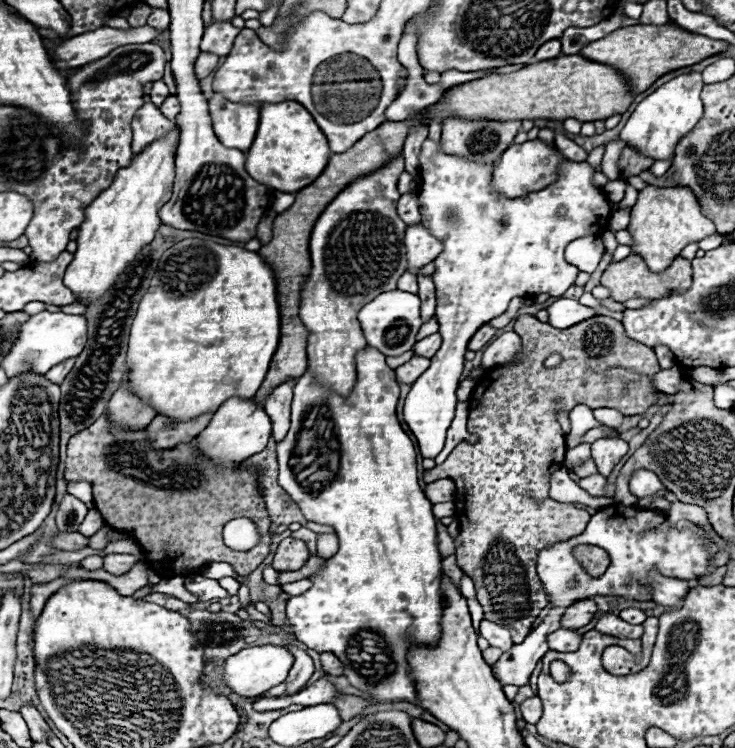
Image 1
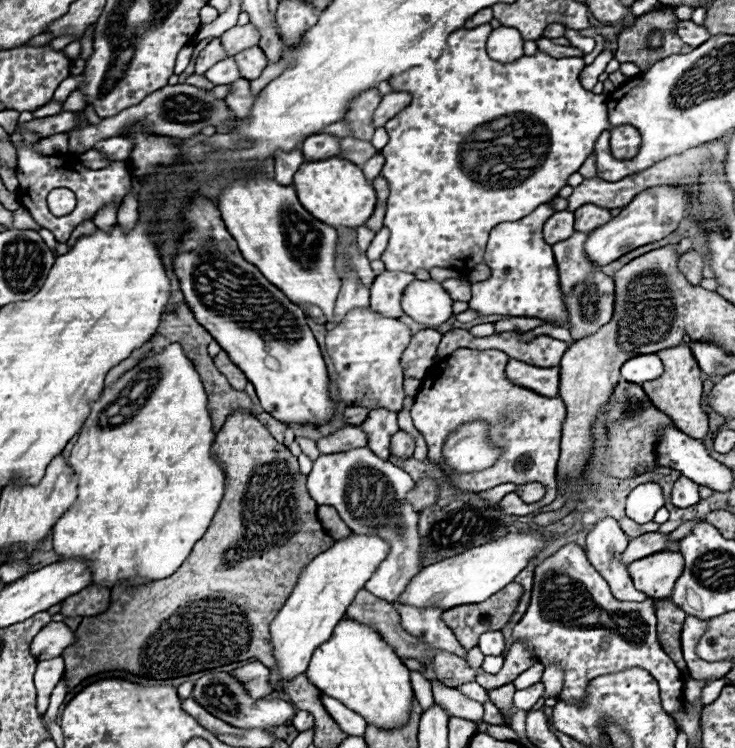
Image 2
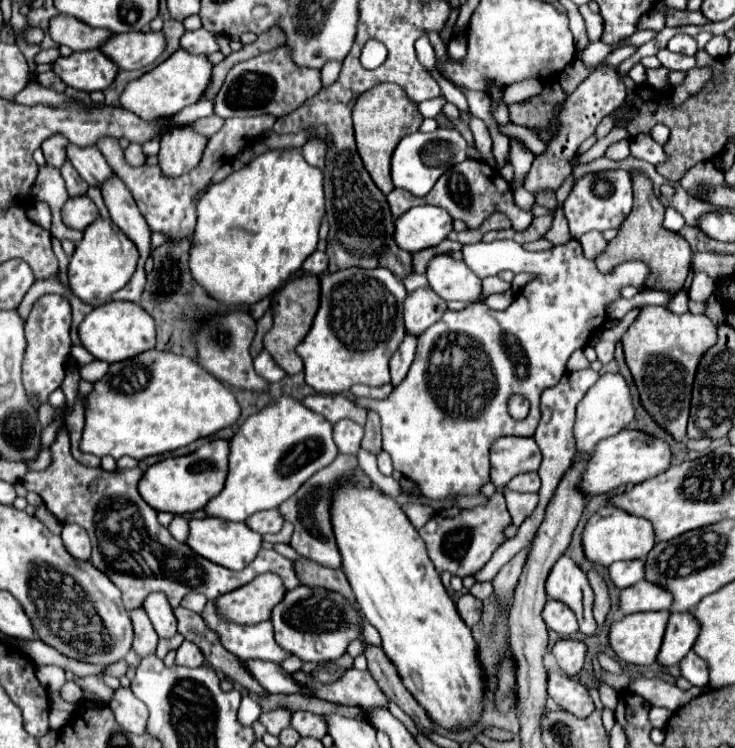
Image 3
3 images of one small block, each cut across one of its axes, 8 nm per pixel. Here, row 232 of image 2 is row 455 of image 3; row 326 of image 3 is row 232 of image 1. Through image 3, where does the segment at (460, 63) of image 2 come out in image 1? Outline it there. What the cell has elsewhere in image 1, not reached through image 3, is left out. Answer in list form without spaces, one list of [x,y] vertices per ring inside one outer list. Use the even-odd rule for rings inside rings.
[[[426,140],[424,142],[424,148],[420,152],[420,166],[418,166],[418,172],[420,172],[420,190],[418,190],[418,204],[420,204],[420,214],[422,214],[422,224],[424,228],[428,228],[428,232],[432,232],[436,238],[444,240],[444,250],[440,252],[440,256],[434,260],[434,274],[432,274],[432,280],[436,284],[436,320],[440,324],[438,332],[442,336],[442,346],[440,350],[436,352],[436,356],[432,358],[432,364],[430,368],[412,384],[412,390],[408,392],[406,400],[404,400],[404,422],[408,424],[410,432],[416,436],[418,440],[418,446],[420,446],[420,454],[424,458],[436,458],[438,452],[442,450],[444,446],[444,440],[446,440],[446,430],[454,418],[454,408],[456,408],[456,390],[458,390],[458,384],[460,384],[460,376],[462,376],[462,364],[464,364],[464,352],[468,350],[468,340],[474,336],[474,332],[484,326],[486,322],[490,322],[492,318],[498,318],[500,314],[506,312],[508,304],[512,298],[516,296],[532,296],[532,294],[550,294],[550,296],[562,296],[576,280],[576,274],[580,272],[576,266],[568,264],[566,258],[564,258],[564,250],[566,250],[566,244],[570,244],[572,240],[576,238],[582,238],[582,236],[588,236],[588,234],[602,234],[606,232],[608,228],[608,218],[610,218],[610,210],[608,210],[608,200],[602,192],[602,188],[596,188],[592,184],[592,166],[588,162],[570,162],[570,160],[564,161],[560,168],[558,168],[558,178],[554,184],[550,184],[548,188],[544,190],[538,190],[538,192],[528,192],[526,196],[518,196],[518,198],[506,198],[506,196],[500,196],[498,192],[492,192],[490,190],[490,170],[492,170],[492,164],[476,164],[474,160],[460,160],[460,156],[446,156],[440,152],[440,140]]]

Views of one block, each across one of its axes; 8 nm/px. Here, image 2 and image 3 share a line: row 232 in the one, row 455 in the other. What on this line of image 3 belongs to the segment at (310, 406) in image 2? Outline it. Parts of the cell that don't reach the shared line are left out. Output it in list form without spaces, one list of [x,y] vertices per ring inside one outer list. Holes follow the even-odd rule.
[[[212,440],[212,442],[202,444],[192,454],[178,456],[178,458],[166,458],[150,466],[144,472],[138,484],[140,496],[148,504],[152,504],[156,512],[186,514],[186,512],[202,510],[224,488],[224,482],[228,476],[228,454],[230,454],[228,440]]]

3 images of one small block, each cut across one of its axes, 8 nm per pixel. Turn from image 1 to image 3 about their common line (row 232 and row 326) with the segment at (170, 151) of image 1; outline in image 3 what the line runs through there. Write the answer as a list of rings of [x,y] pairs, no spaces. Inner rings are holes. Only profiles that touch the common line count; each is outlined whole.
[[[106,302],[94,308],[78,326],[78,336],[82,346],[96,358],[108,364],[134,358],[156,344],[156,324],[152,316],[146,316],[142,308],[134,302]]]

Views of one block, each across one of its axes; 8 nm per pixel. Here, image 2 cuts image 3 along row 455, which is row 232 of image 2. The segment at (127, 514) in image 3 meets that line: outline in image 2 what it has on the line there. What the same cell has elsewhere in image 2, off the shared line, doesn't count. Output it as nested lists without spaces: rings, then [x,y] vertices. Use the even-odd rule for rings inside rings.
[[[20,130],[20,146],[18,146],[18,166],[16,166],[16,178],[18,178],[18,198],[22,202],[22,206],[32,214],[32,218],[46,230],[50,230],[58,242],[66,242],[72,234],[72,230],[82,222],[82,220],[92,220],[94,214],[106,204],[116,200],[118,204],[122,202],[122,198],[126,196],[132,178],[128,172],[126,162],[114,162],[108,168],[102,170],[90,170],[86,166],[82,166],[76,158],[66,158],[66,156],[44,156],[40,152],[34,150],[34,146],[40,142],[40,136],[28,130]],[[58,186],[66,186],[76,194],[76,208],[72,214],[68,216],[54,216],[50,214],[48,206],[46,206],[46,194],[52,188]]]

